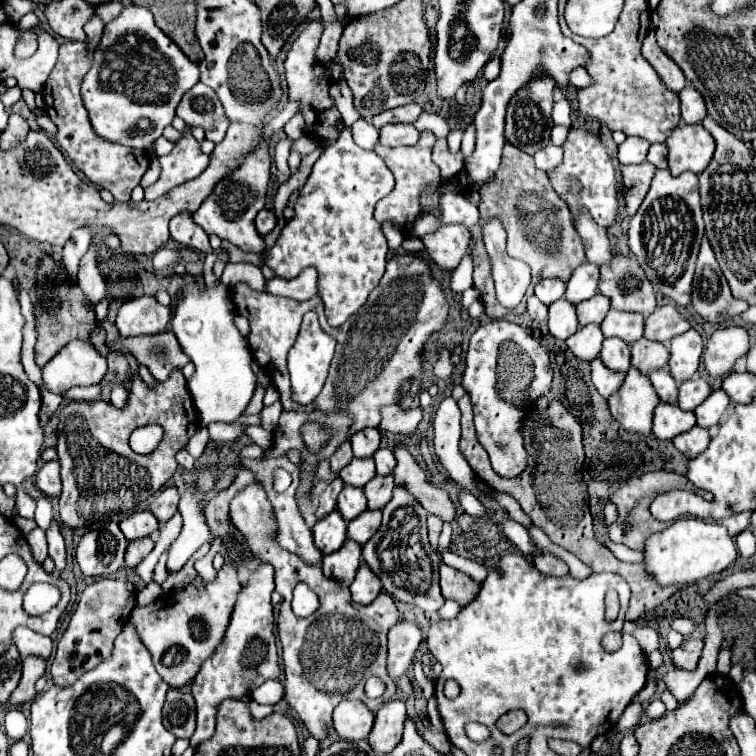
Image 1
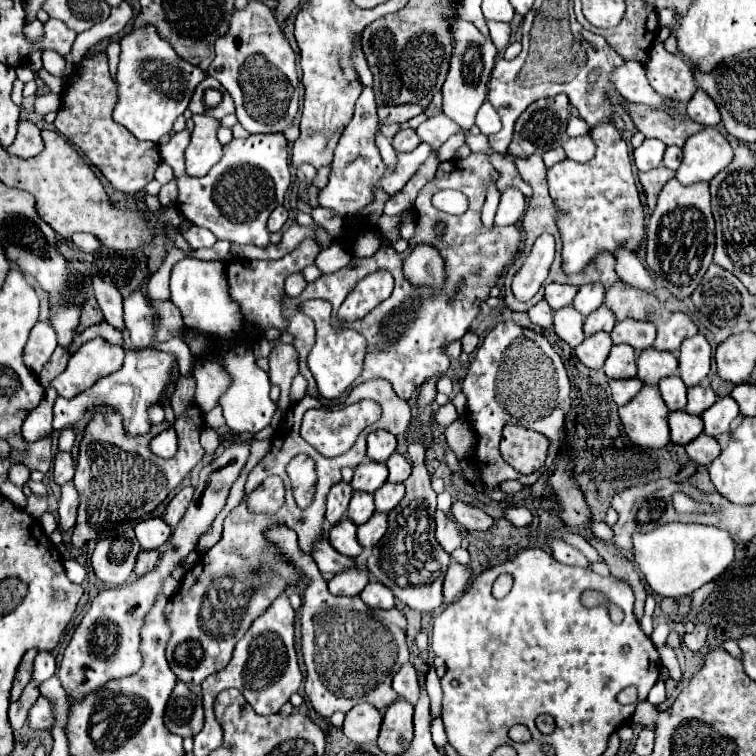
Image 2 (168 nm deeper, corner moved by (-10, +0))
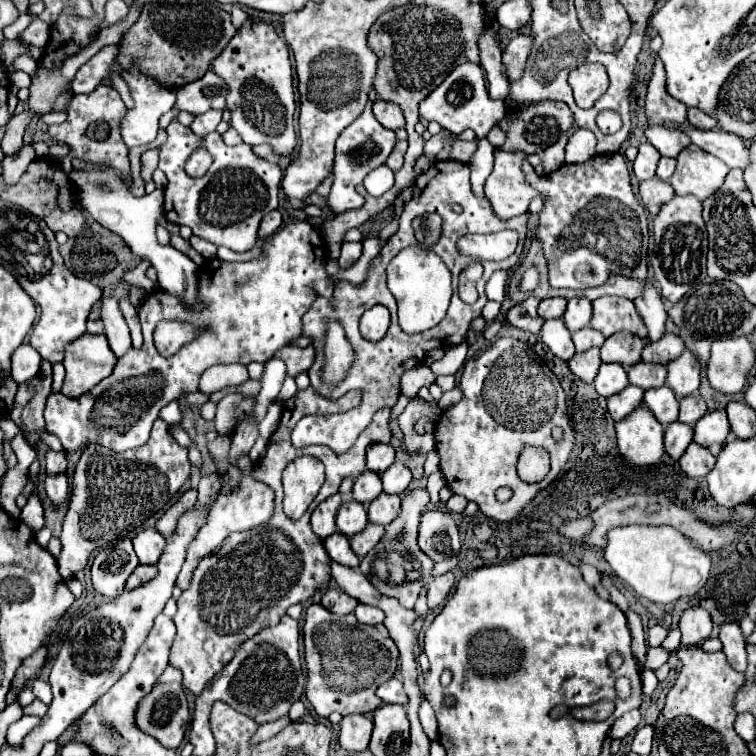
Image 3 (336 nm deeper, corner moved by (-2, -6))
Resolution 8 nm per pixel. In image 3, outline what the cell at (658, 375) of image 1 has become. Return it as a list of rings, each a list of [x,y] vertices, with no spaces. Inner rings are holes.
[[[668,386],[646,390],[644,404],[654,412],[654,416],[658,418],[658,422],[662,422],[662,426],[678,420],[678,400]]]

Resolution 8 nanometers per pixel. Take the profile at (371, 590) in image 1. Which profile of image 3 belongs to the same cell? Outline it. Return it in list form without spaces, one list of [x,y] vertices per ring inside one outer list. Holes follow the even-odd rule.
[[[358,604],[354,614],[356,614],[356,618],[360,622],[366,622],[366,624],[380,624],[380,622],[384,622],[384,612],[380,608],[374,608],[374,606]]]

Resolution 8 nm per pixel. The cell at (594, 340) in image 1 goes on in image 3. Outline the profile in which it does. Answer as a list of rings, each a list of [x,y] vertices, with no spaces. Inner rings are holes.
[[[594,346],[592,350],[586,350],[586,352],[576,352],[570,360],[568,360],[568,366],[570,370],[586,384],[592,384],[596,374],[598,374],[598,368],[600,368],[602,360],[600,360],[600,352],[598,348]]]

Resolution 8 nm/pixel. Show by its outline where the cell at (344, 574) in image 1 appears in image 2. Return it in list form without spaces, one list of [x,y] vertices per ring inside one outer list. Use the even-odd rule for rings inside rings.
[[[362,566],[352,568],[352,572],[342,572],[342,576],[334,576],[328,582],[328,588],[334,596],[358,596],[368,584],[368,570]]]

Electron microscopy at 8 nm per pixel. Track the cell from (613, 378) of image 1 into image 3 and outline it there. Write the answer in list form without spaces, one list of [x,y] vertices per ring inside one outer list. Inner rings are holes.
[[[626,386],[626,390],[622,390],[620,394],[614,394],[612,398],[608,398],[610,416],[614,420],[628,416],[636,406],[642,404],[642,396],[644,396],[644,390],[640,390],[638,386]]]

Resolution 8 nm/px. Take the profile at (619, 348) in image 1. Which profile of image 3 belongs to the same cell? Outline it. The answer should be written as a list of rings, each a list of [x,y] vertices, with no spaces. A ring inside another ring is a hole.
[[[602,364],[598,370],[598,376],[594,380],[594,388],[598,390],[598,394],[602,394],[604,398],[622,392],[628,386],[628,376],[626,370],[622,366],[616,364]]]

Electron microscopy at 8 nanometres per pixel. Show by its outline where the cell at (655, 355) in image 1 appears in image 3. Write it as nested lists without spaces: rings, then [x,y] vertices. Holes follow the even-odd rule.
[[[638,362],[628,370],[628,380],[630,384],[644,390],[660,388],[666,382],[666,366],[654,362]]]

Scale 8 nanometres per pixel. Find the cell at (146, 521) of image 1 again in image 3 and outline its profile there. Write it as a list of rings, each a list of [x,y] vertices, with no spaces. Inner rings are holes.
[[[142,530],[132,540],[140,564],[156,564],[166,540],[156,530]]]

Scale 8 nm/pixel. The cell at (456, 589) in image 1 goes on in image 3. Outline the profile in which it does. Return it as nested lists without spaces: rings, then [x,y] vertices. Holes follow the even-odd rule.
[[[446,572],[442,576],[436,576],[430,582],[430,586],[428,586],[428,608],[434,610],[436,606],[440,606],[448,598],[448,594],[450,594],[450,590],[454,586],[454,580],[456,580],[454,574]]]

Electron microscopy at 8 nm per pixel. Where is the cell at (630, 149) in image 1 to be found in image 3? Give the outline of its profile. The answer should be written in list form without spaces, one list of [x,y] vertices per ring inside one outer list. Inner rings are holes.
[[[640,144],[638,156],[634,160],[634,174],[638,180],[648,180],[656,174],[656,164],[660,160],[660,152],[652,144]]]

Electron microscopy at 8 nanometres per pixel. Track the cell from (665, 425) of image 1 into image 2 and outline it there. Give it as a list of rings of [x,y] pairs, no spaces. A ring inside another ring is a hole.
[[[672,412],[670,418],[670,440],[674,444],[686,444],[690,440],[694,440],[698,434],[702,434],[704,424],[700,416],[692,416],[688,412]]]

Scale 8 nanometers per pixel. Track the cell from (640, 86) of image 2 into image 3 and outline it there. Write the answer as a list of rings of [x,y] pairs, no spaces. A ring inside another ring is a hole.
[[[678,126],[682,132],[686,132],[698,148],[718,156],[724,160],[730,168],[746,168],[748,166],[748,148],[740,136],[728,134],[724,130],[698,130],[692,126]]]

